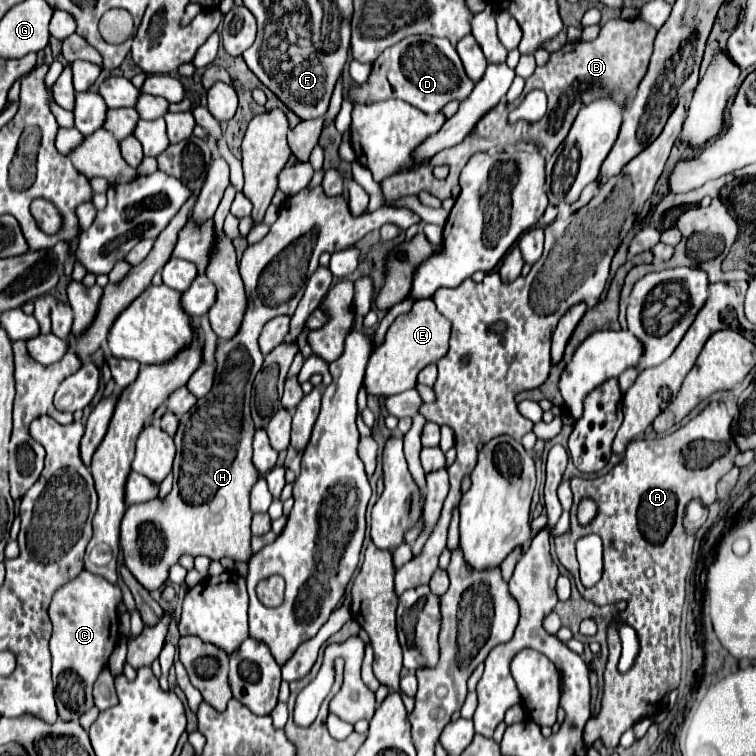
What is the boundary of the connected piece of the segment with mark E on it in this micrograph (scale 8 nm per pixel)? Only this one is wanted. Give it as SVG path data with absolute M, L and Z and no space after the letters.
M417 300L411 312L395 318L391 328L387 330L383 346L379 346L367 364L365 386L369 394L375 396L393 396L401 394L409 388L415 388L417 374L427 364L437 364L439 356L447 354L447 340L451 338L451 322L445 320L441 312L437 312L433 300Z

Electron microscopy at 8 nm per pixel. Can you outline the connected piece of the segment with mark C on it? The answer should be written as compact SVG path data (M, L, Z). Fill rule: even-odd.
M83 570L75 580L61 586L49 606L53 622L51 658L53 658L53 684L57 684L57 710L59 718L79 720L79 716L93 708L93 684L107 668L109 656L119 640L119 614L117 608L123 596L119 586L109 584L105 578Z

